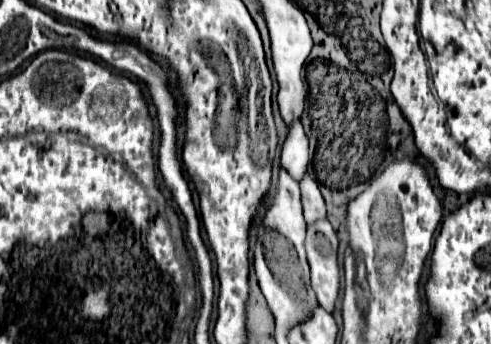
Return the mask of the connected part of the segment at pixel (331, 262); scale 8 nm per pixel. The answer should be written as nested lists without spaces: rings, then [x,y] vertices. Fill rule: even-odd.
[[[327,219],[307,227],[305,247],[311,265],[311,287],[319,297],[319,305],[333,313],[339,297],[339,239]]]

